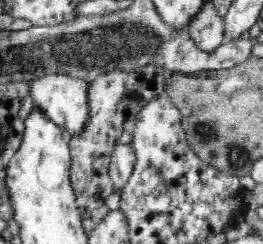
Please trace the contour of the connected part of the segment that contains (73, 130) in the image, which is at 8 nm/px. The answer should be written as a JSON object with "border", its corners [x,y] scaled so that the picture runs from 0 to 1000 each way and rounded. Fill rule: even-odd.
{"border":[[[194,307],[110,336],[118,393],[141,430],[202,504],[243,529],[259,561],[316,545],[346,496],[338,434],[338,336],[262,307]]]}

